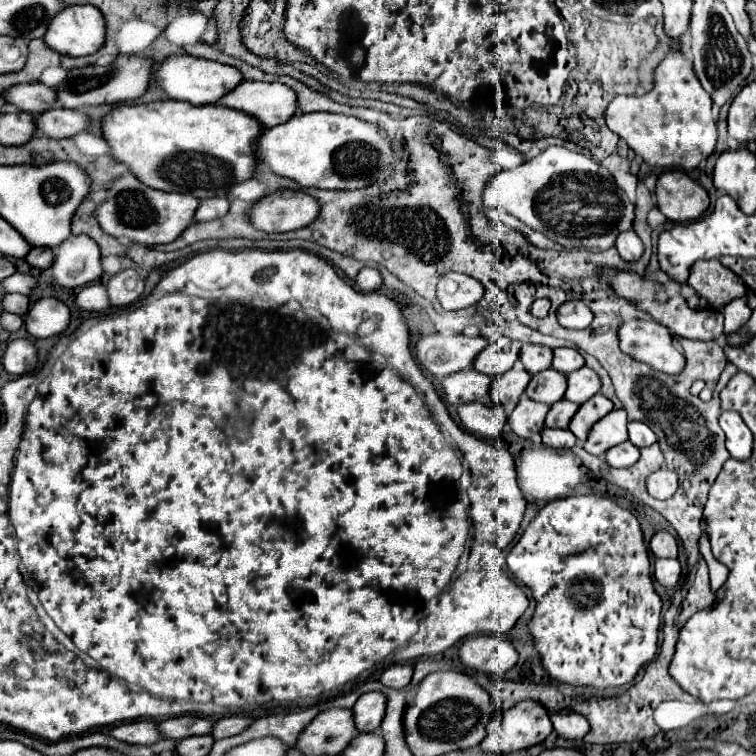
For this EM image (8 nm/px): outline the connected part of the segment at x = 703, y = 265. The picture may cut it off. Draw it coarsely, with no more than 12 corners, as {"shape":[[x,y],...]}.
{"shape":[[718,259],[696,261],[688,283],[714,309],[746,293]]}

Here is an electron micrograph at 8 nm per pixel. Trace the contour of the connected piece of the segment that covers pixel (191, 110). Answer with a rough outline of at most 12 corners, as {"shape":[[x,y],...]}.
{"shape":[[118,105],[110,155],[196,199],[252,177],[260,125],[222,105]]}

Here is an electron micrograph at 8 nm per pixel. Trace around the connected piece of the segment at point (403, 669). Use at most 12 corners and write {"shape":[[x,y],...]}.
{"shape":[[390,665],[380,683],[404,689],[412,679],[412,665]]}

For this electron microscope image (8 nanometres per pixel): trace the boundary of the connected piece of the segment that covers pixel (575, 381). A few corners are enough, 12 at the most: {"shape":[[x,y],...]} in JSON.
{"shape":[[584,365],[568,375],[564,397],[580,405],[600,391],[600,379]]}

